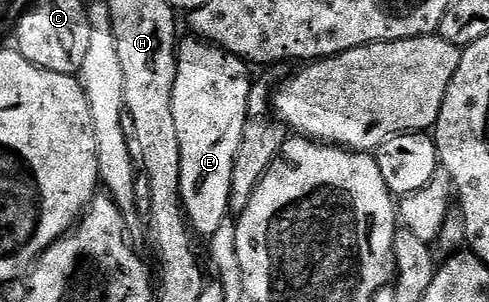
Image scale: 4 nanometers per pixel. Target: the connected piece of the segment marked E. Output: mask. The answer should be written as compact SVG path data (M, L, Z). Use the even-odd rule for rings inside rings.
M193 35L178 46L172 115L180 138L180 195L189 228L209 239L231 216L232 167L248 115L251 66L236 55Z

